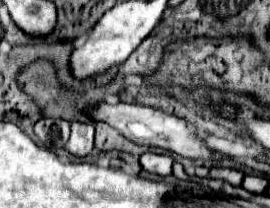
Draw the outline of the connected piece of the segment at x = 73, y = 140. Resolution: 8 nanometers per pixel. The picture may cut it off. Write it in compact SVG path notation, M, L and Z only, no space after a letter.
M75 121L71 123L71 137L65 145L65 149L71 153L71 155L77 155L77 157L85 157L93 151L93 123L89 121Z

